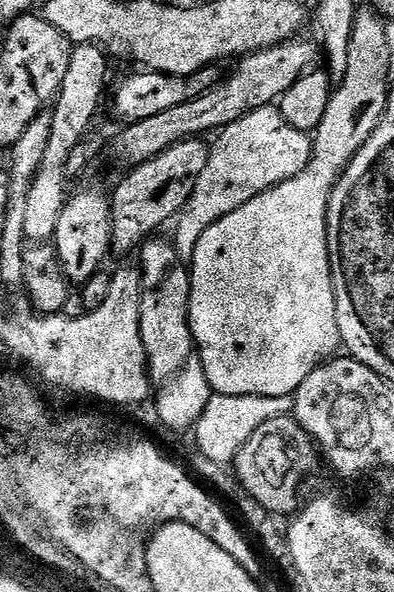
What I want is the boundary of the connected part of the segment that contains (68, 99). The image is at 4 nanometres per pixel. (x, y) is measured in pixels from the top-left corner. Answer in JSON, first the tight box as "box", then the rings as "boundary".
{"box":[24,44,110,241],"boundary":[[[78,44],[71,54],[71,66],[67,66],[67,75],[63,86],[57,92],[57,98],[51,111],[51,136],[44,151],[43,162],[39,163],[38,172],[31,182],[27,196],[27,211],[24,213],[26,241],[52,241],[59,226],[59,214],[63,214],[67,191],[65,192],[65,172],[70,169],[71,150],[90,135],[89,127],[97,116],[97,107],[101,104],[101,95],[105,92],[105,79],[109,76],[110,57],[104,48],[96,44]]]}

